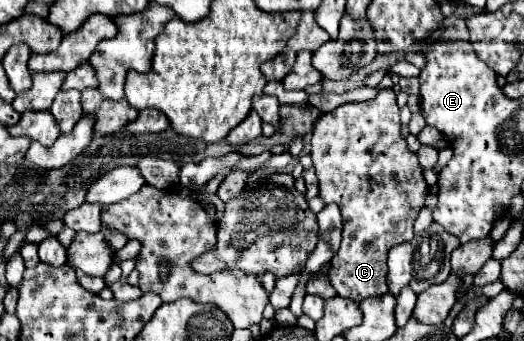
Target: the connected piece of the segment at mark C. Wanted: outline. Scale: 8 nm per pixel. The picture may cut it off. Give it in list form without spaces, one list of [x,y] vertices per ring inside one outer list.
[[[383,90],[373,100],[345,104],[329,114],[321,114],[313,126],[311,158],[319,178],[319,196],[325,202],[335,202],[341,208],[343,216],[343,240],[337,256],[331,260],[333,272],[329,272],[329,280],[339,296],[351,298],[355,302],[389,292],[387,252],[395,244],[413,238],[413,222],[425,206],[425,198],[429,194],[429,186],[423,178],[423,168],[417,156],[407,148],[399,128],[399,106],[395,102],[393,90]]]

